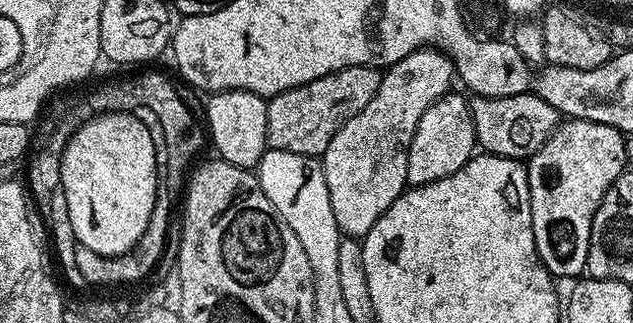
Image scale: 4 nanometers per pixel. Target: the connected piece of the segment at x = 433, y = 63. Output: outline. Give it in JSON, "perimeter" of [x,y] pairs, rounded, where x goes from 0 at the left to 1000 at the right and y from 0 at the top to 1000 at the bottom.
{"perimeter":[[[684,146],[659,152],[610,211],[596,288],[589,288],[589,313],[532,399],[507,502],[513,573],[520,573],[520,635],[526,635],[526,672],[532,672],[543,731],[580,728],[608,647],[637,601],[645,576],[646,449],[659,375],[665,375],[665,350],[671,350],[678,325],[714,279],[712,254],[720,245],[711,176]]]}

